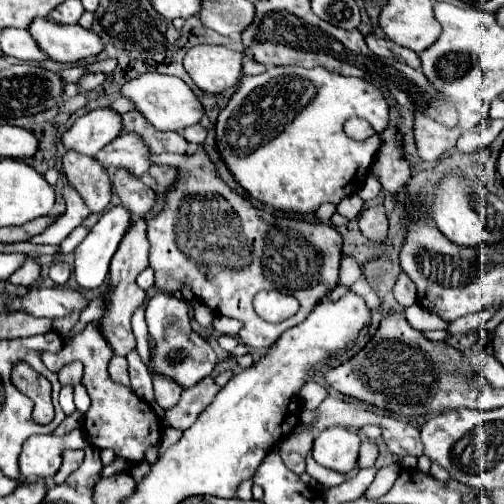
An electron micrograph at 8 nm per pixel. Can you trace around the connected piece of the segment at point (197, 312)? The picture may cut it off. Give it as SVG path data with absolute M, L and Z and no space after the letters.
M197 298L189 300L189 304L191 304L191 308L193 308L193 318L195 318L203 328L207 328L207 326L211 324L211 320L213 320L213 316L215 316L215 314L207 308L207 304L199 302Z

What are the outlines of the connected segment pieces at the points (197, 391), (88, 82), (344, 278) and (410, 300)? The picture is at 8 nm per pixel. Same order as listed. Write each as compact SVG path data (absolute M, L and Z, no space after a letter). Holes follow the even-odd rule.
M211 376L203 378L199 386L193 386L191 390L183 390L179 404L165 412L165 420L171 422L171 426L177 430L187 430L197 420L197 416L209 406L209 402L215 398L219 390L221 386L217 386L215 378ZM169 412L171 412L171 420L169 420Z
M89 72L89 74L85 74L81 80L79 80L79 86L83 88L83 90L95 90L97 86L101 86L103 82L105 82L105 74L103 72Z
M347 256L347 258L343 258L343 260L341 260L337 286L347 286L347 288L351 288L359 276L361 276L361 270L359 270L357 262L355 262L353 258L349 258L349 256Z
M403 272L399 274L393 292L395 292L397 302L399 302L403 308L409 308L409 306L413 306L413 304L417 302L417 288L415 288L415 284L413 284Z

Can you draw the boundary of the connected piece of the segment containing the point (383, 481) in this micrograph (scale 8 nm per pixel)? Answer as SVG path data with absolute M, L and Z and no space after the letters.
M389 464L389 466L379 468L379 470L377 470L377 478L375 478L373 484L367 488L365 496L367 496L367 498L379 498L379 496L383 496L383 494L393 486L399 470L401 470L401 468L399 468L397 464Z

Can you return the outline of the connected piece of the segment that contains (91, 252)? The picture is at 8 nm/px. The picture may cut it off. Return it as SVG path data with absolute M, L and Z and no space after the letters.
M117 204L117 206L113 206L113 208L103 212L99 222L91 228L87 238L75 250L73 274L75 274L75 280L79 282L81 288L89 290L89 288L99 288L103 284L103 280L105 280L105 276L109 272L109 262L111 262L115 250L119 248L123 236L131 228L131 224L133 224L133 216L131 216L131 212L123 204Z

